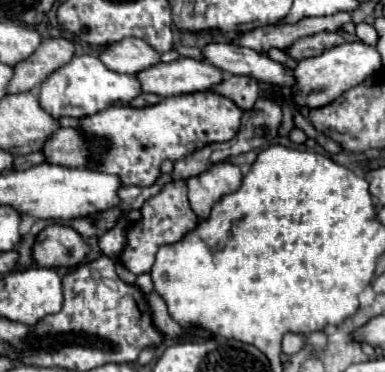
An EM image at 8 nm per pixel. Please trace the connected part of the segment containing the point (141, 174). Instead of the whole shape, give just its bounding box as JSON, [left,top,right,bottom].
[81,91,243,187]

